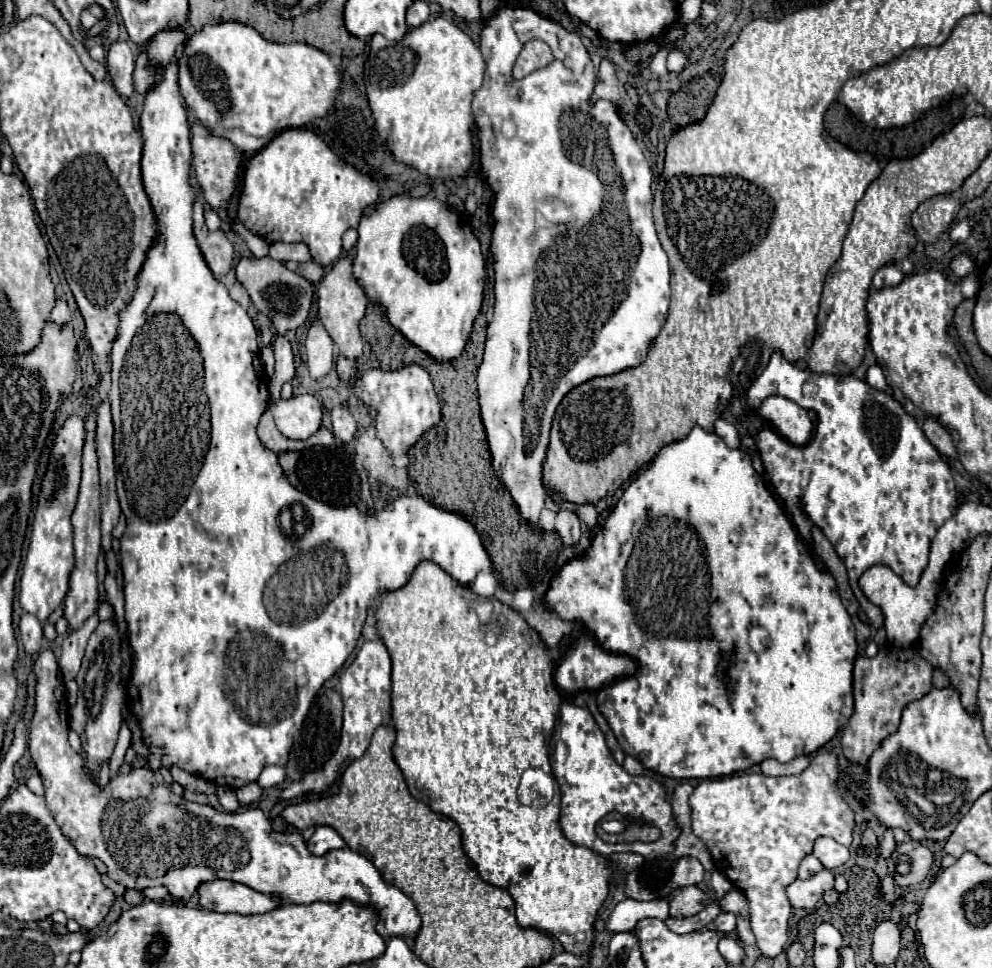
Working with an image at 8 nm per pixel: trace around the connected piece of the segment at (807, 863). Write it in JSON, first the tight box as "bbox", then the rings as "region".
{"bbox":[798,855,824,879],"region":[[[808,855],[808,857],[804,857],[802,863],[800,863],[798,879],[808,879],[808,877],[812,877],[814,873],[818,873],[818,871],[822,871],[822,869],[824,869],[822,863],[820,863],[814,855]]]}

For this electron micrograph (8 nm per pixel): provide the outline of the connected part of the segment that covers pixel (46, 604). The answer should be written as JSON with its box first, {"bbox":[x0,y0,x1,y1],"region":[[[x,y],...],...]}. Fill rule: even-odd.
{"bbox":[20,415,84,619],"region":[[[70,415],[54,437],[48,453],[48,467],[40,481],[30,545],[20,579],[20,605],[26,613],[32,613],[38,619],[48,619],[48,615],[62,605],[62,599],[68,593],[68,577],[74,567],[70,515],[74,511],[80,485],[80,457],[84,435],[84,421],[78,415]]]}

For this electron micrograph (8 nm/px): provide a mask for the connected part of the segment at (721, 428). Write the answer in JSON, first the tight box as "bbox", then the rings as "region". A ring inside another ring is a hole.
{"bbox":[716,419,740,447],"region":[[[718,419],[716,421],[716,433],[724,439],[724,443],[728,445],[728,447],[738,447],[740,445],[740,437],[738,437],[738,431],[736,431],[736,427],[734,425],[730,425],[730,423],[726,423],[724,419]]]}

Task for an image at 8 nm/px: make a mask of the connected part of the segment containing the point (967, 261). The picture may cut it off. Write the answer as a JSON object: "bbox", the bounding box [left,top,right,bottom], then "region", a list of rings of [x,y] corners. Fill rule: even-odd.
{"bbox":[950,253,974,277],"region":[[[960,253],[960,255],[956,255],[952,261],[950,261],[950,269],[952,269],[952,273],[956,275],[956,277],[966,277],[968,273],[972,273],[974,271],[974,261],[968,257],[968,255],[964,255],[964,253]]]}

